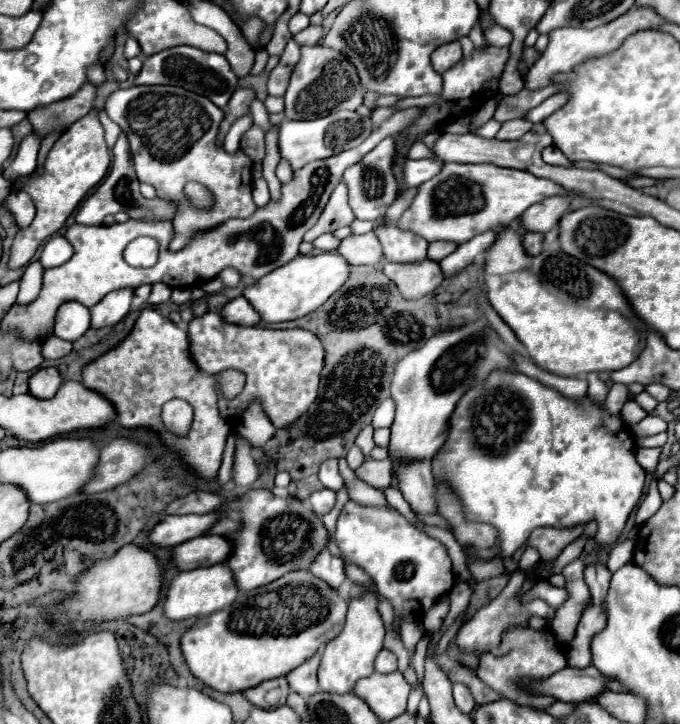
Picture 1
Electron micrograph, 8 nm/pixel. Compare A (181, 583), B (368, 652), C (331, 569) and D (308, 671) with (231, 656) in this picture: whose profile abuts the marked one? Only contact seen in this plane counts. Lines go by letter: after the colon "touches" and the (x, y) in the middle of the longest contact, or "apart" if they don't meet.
A: touches (222, 608)
B: touches (341, 629)
C: touches (324, 581)
D: touches (303, 662)

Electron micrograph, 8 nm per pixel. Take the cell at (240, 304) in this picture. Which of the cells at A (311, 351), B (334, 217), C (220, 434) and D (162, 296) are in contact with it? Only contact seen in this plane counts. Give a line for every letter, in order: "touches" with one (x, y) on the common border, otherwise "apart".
A: touches (237, 324)
B: apart
C: apart
D: apart

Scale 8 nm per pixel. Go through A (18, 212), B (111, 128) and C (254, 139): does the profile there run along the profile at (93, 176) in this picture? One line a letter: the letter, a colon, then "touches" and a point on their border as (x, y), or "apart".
A: touches (34, 205)
B: touches (104, 131)
C: apart

